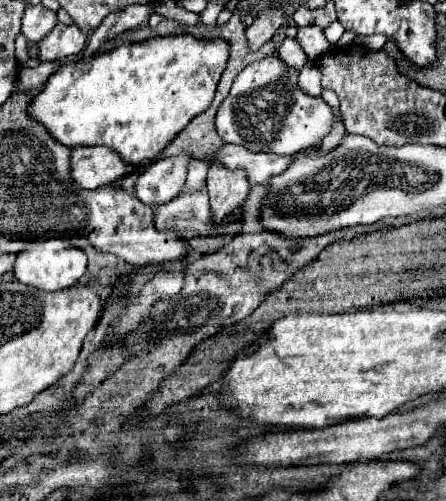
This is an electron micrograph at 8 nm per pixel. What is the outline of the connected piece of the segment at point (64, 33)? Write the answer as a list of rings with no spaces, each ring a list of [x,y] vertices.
[[[57,24],[41,42],[39,42],[39,58],[45,60],[65,60],[71,56],[79,56],[87,44],[87,36],[77,30],[75,24]]]

